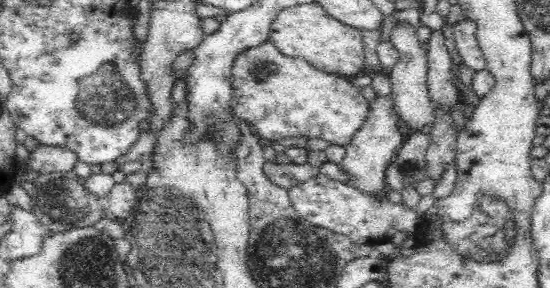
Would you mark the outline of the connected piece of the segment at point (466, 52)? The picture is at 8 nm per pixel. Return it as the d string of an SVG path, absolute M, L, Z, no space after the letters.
M470 18L460 21L448 28L448 37L454 42L452 48L457 48L461 62L475 70L475 72L486 68L486 60L476 37L476 26Z

